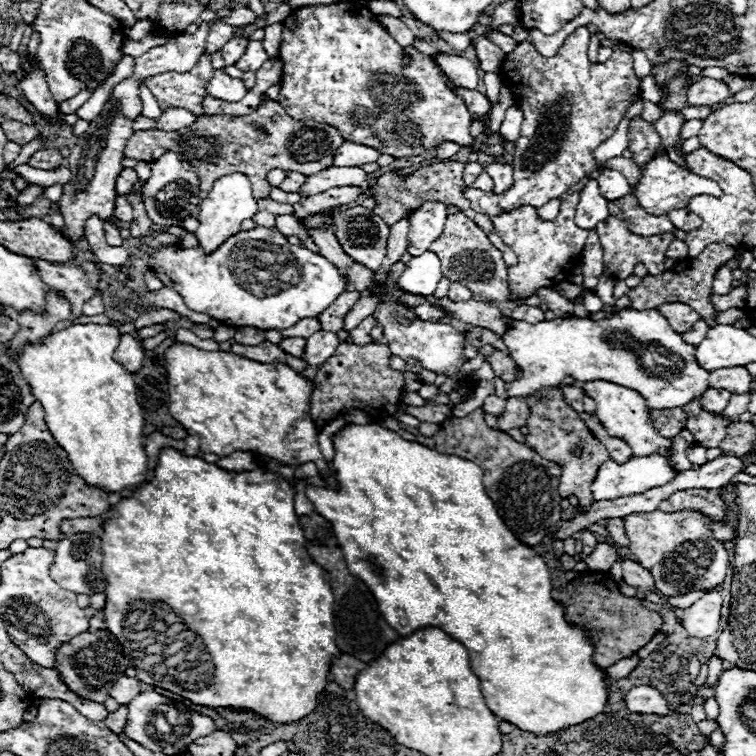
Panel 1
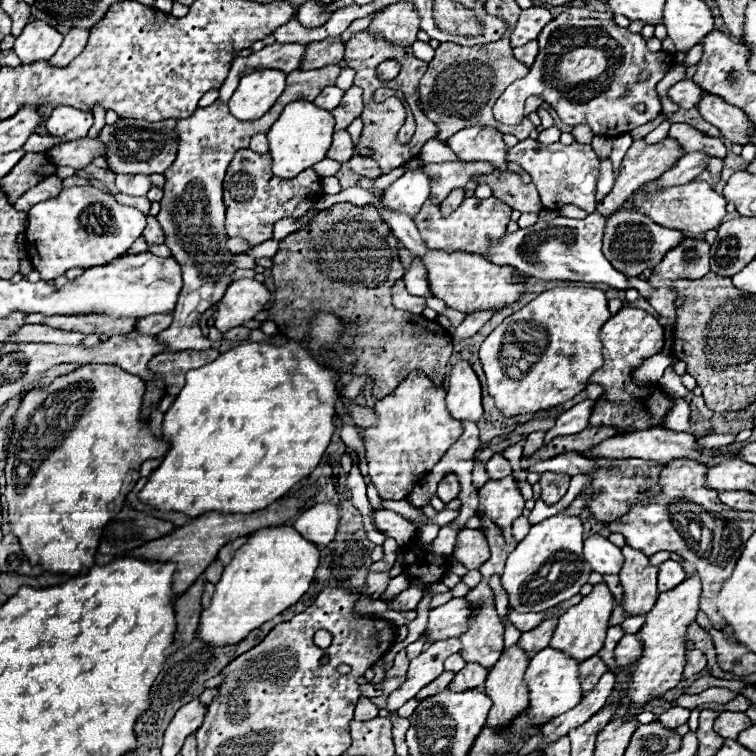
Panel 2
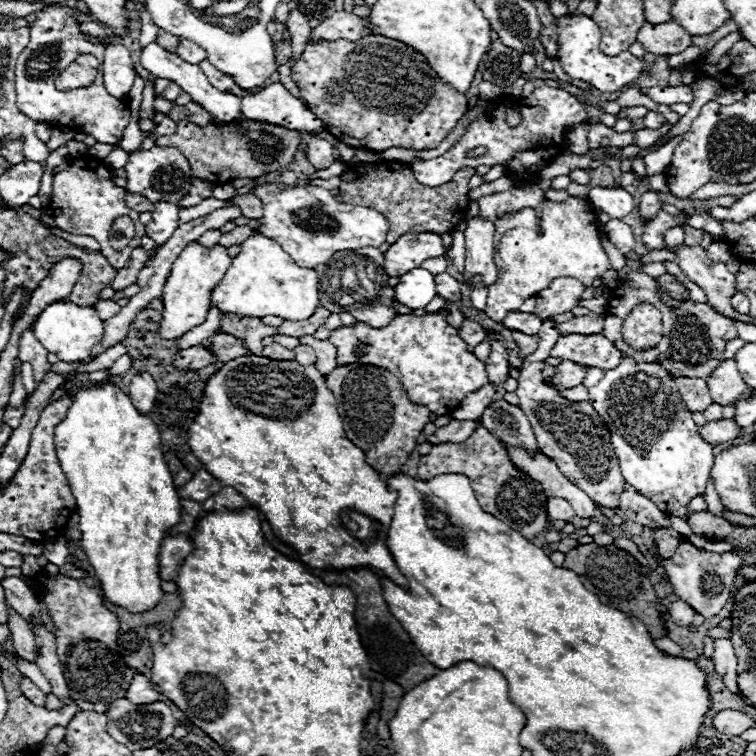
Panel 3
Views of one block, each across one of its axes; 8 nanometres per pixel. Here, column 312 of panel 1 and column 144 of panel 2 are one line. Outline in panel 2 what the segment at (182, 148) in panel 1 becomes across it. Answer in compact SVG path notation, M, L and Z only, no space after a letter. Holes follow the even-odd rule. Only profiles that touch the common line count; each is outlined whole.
M120 118L114 126L104 126L98 140L104 140L108 148L108 166L116 174L164 174L172 166L178 152L178 132L174 118L164 122Z

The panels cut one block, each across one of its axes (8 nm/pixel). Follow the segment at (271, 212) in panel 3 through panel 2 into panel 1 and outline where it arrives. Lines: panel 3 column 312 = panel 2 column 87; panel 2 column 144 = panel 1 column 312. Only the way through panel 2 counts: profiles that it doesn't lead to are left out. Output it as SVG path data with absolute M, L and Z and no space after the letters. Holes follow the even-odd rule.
M354 206L354 208L348 208L348 210L336 212L334 216L332 216L332 214L328 214L328 216L312 214L312 216L306 216L306 220L308 220L310 226L316 226L316 224L328 222L328 220L334 220L334 222L336 222L336 238L340 240L340 246L344 248L344 252L348 252L348 256L352 256L356 262L364 264L368 270L372 270L372 272L380 270L382 260L386 258L386 244L388 244L390 228L388 228L388 224L386 224L378 214L374 214L370 208Z

